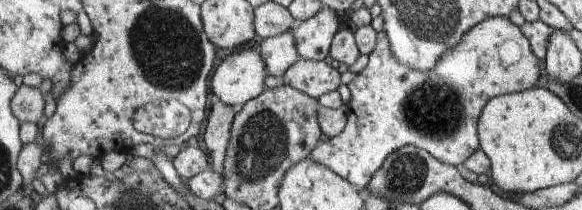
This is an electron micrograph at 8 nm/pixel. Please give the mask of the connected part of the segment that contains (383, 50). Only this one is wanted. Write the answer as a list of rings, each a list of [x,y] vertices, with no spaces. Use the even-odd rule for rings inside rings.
[[[507,16],[489,18],[475,26],[462,40],[455,50],[439,60],[437,68],[431,72],[411,70],[403,66],[393,54],[390,38],[384,31],[377,34],[377,45],[369,56],[368,65],[359,72],[349,84],[350,99],[343,110],[347,114],[347,127],[337,137],[320,142],[310,155],[311,160],[331,168],[335,174],[349,180],[362,194],[375,178],[375,174],[383,168],[388,156],[403,148],[415,146],[429,152],[437,160],[447,162],[459,168],[465,167],[467,160],[480,150],[478,123],[491,100],[515,93],[523,92],[541,85],[545,63],[534,54],[534,50],[523,35],[522,28],[515,26]]]

